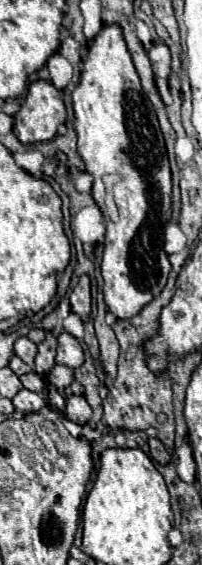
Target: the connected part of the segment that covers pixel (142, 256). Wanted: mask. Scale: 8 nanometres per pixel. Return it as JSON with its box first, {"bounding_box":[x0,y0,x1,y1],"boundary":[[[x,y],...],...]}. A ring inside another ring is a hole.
{"bounding_box":[72,24,172,318],"boundary":[[[104,24],[88,44],[88,54],[82,64],[80,82],[72,92],[78,154],[86,164],[86,172],[94,176],[92,194],[106,220],[106,240],[102,258],[104,300],[108,310],[120,318],[136,316],[152,298],[152,288],[164,288],[170,272],[168,254],[164,252],[164,220],[170,220],[172,178],[164,138],[148,96],[142,92],[132,56],[126,48],[122,28],[118,24]]]}

